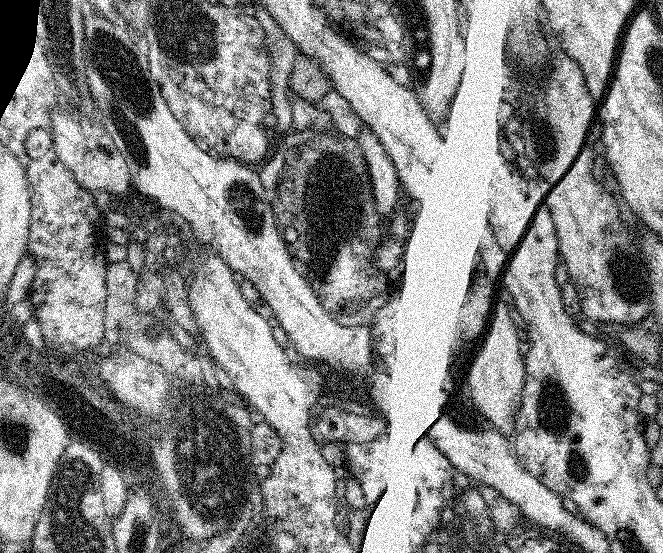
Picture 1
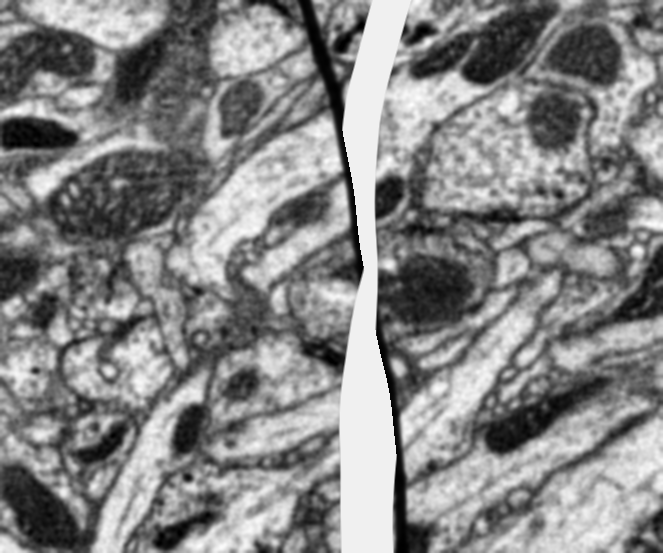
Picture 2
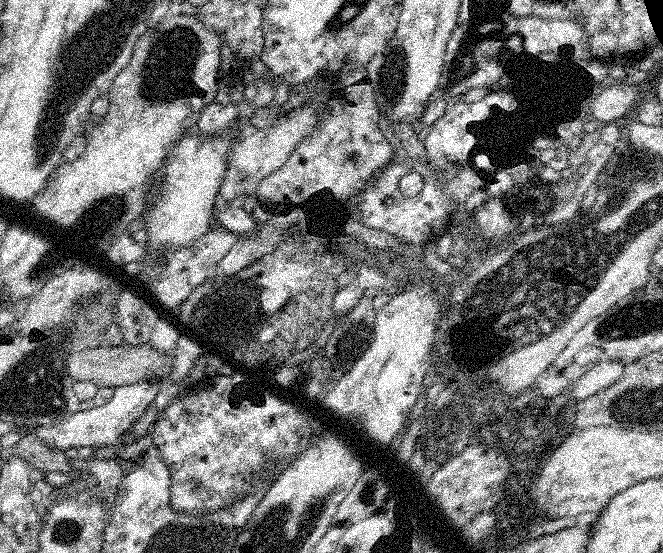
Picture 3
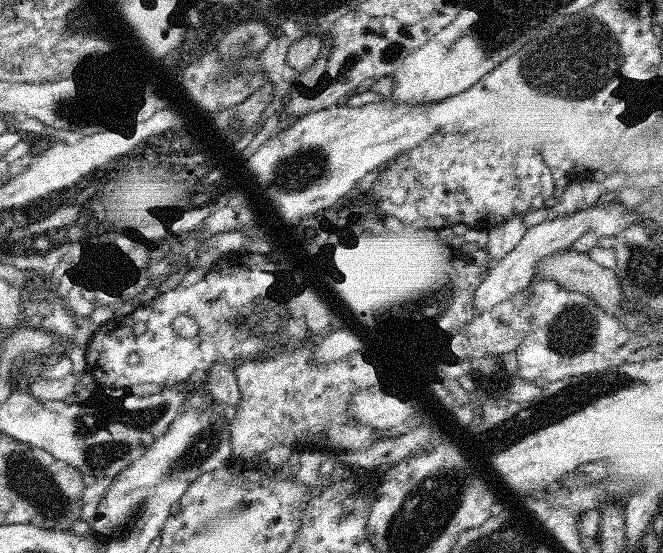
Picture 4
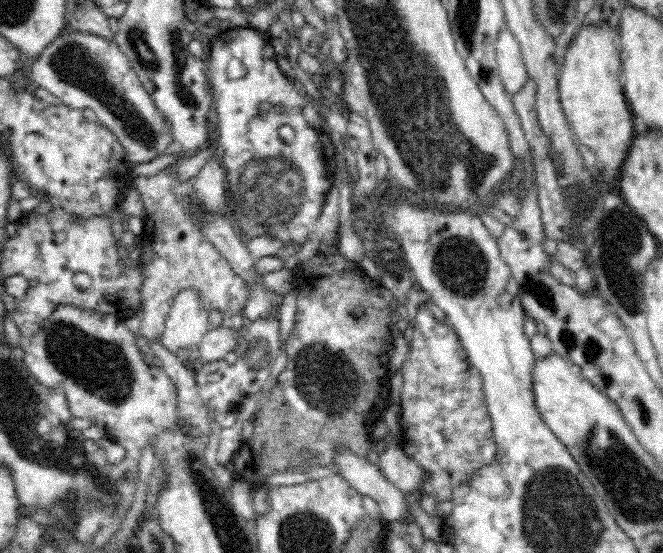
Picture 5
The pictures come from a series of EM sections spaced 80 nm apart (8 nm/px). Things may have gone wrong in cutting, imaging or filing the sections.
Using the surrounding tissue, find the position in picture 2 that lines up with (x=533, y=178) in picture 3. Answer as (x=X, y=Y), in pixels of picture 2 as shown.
(x=89, y=302)

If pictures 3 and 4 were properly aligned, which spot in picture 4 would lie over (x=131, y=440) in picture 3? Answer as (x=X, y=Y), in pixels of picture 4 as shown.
(x=580, y=191)

